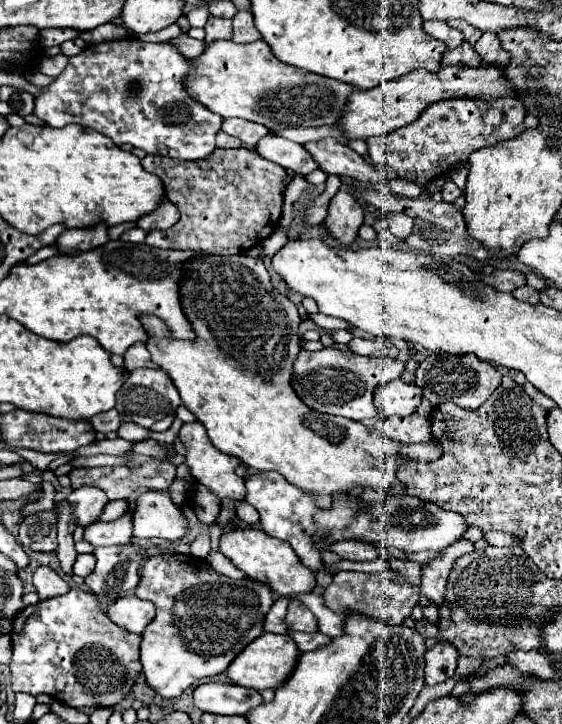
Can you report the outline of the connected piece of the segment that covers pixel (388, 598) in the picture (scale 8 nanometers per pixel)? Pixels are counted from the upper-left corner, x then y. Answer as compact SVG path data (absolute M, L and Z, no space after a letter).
M340 571L332 577L332 583L328 585L324 593L324 603L334 613L342 615L346 611L358 611L370 617L376 617L382 623L388 625L400 625L404 617L408 617L418 603L418 591L398 573L388 571L388 575L376 575L376 573L358 573L358 571Z

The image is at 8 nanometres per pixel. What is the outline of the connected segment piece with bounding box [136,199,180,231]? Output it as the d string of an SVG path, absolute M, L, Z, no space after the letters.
M162 199L160 205L148 213L148 215L142 215L136 223L140 229L144 231L152 231L152 229L168 229L172 223L176 223L180 219L180 213L178 209L168 201L168 199Z

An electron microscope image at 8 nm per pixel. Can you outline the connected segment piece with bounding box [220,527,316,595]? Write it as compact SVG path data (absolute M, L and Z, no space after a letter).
M246 527L224 533L220 537L220 551L250 579L266 583L278 595L302 595L310 593L316 587L314 573L308 571L308 567L300 565L300 559L296 557L294 549L286 541L268 537L266 533L262 533L262 529Z

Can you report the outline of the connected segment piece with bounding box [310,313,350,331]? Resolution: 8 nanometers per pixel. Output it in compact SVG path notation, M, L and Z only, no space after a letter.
M314 313L310 315L310 319L320 327L320 329L348 329L350 325L346 321L340 321L340 319L334 319L334 317L328 317L328 315L322 315L322 313Z

